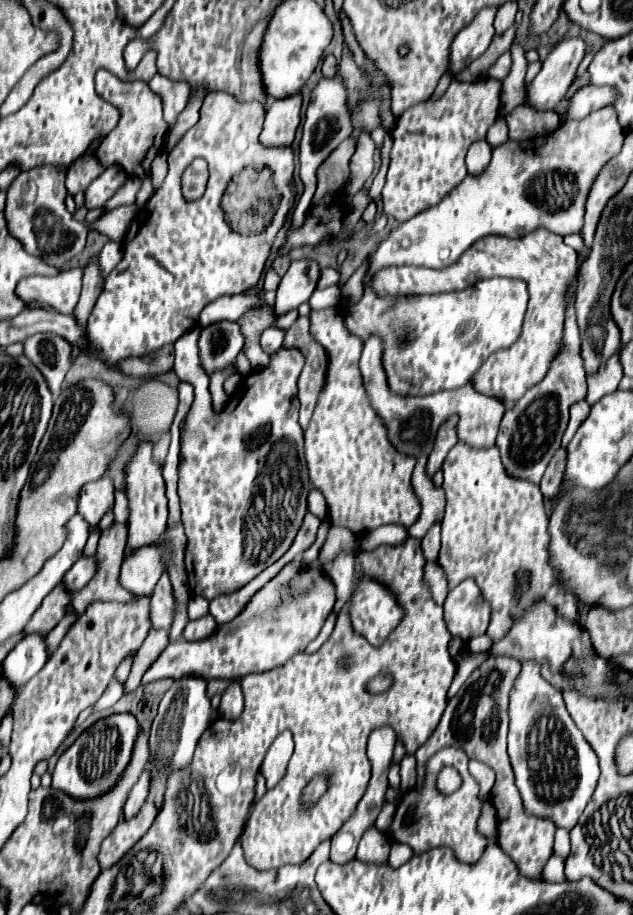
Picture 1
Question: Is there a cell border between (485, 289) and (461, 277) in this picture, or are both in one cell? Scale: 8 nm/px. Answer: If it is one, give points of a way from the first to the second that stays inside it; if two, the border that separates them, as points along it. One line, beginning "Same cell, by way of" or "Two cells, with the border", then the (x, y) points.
Two cells, with the border (426, 294), (465, 290), (480, 280), (488, 280), (488, 278), (495, 277), (520, 279), (524, 282)

